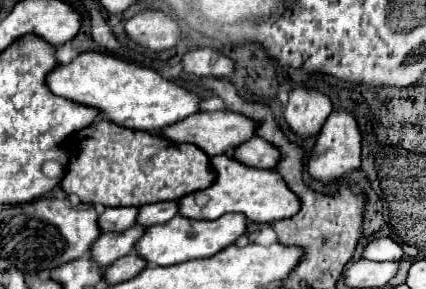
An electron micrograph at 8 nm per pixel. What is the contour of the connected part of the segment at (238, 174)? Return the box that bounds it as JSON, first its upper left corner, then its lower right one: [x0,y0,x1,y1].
[177,154,297,224]

